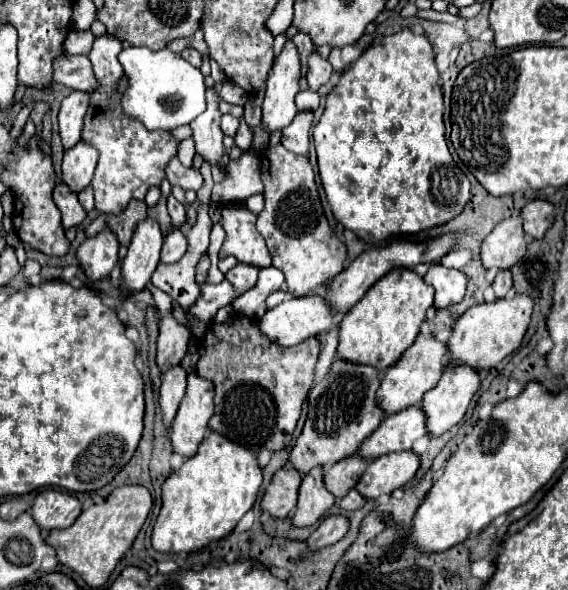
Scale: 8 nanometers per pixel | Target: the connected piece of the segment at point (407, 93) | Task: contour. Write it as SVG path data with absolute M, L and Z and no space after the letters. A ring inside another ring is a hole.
M401 30L397 34L385 36L379 42L371 44L357 62L353 62L341 76L339 84L331 90L331 94L327 96L327 104L325 104L325 112L321 116L321 120L315 124L313 128L313 140L315 140L315 148L317 148L317 164L319 164L319 176L321 176L321 184L327 196L327 202L331 206L331 212L335 216L337 222L341 222L347 230L351 230L355 236L359 236L365 242L383 242L389 236L397 236L397 234L419 234L423 230L447 224L449 220L453 220L455 216L459 216L459 212L463 212L465 204L469 202L469 180L467 176L457 168L457 164L453 162L449 148L447 148L447 140L445 140L445 126L443 126L443 94L441 88L437 84L439 80L439 72L435 68L435 54L433 54L433 46L429 44L429 40L423 34L413 34L411 30Z

